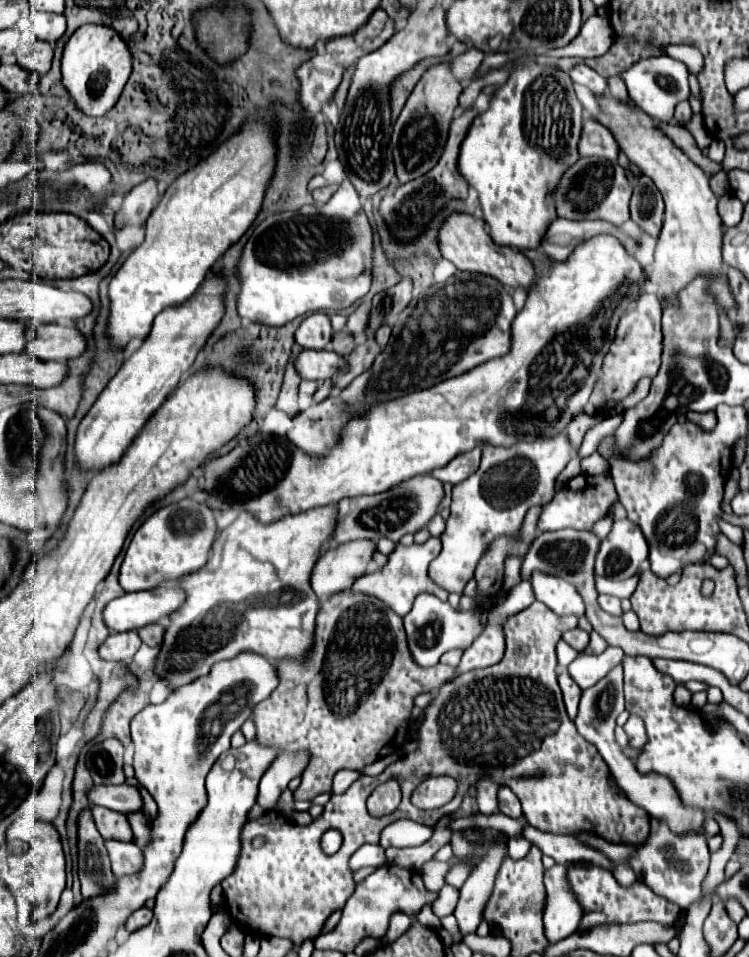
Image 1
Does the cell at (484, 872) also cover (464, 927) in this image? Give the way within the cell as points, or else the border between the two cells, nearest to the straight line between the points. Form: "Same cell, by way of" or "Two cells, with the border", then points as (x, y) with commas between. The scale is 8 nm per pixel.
Same cell, by way of (478, 900)

